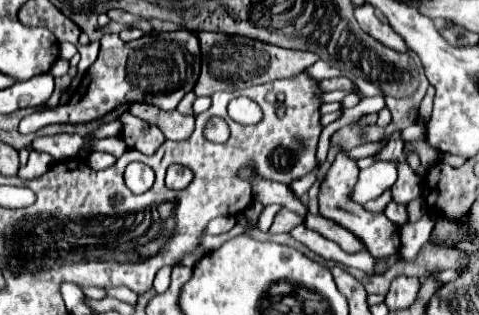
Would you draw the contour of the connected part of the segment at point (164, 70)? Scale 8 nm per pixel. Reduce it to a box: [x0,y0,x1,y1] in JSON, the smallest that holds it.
[19,33,201,133]

